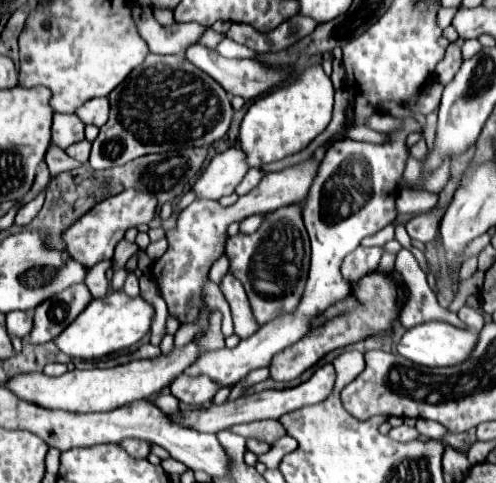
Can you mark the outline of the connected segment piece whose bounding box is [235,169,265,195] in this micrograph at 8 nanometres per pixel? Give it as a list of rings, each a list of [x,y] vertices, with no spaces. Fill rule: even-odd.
[[[249,169],[247,175],[243,177],[243,181],[237,185],[235,193],[237,193],[237,195],[245,195],[245,193],[249,193],[253,187],[257,187],[257,185],[261,183],[263,177],[265,177],[265,171],[261,171],[261,169]]]

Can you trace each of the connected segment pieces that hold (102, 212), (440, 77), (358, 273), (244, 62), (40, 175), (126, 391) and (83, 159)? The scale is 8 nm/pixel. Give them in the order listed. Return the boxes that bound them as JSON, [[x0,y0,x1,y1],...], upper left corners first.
[[63,189,157,267],[435,43,461,85],[341,247,381,283],[185,45,287,99],[30,161,50,195],[5,335,203,413],[65,139,91,163]]

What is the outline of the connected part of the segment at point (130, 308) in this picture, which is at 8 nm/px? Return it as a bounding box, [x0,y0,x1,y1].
[55,291,155,359]

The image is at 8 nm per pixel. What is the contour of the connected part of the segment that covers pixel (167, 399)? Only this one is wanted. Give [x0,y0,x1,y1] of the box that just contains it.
[153,395,179,413]

